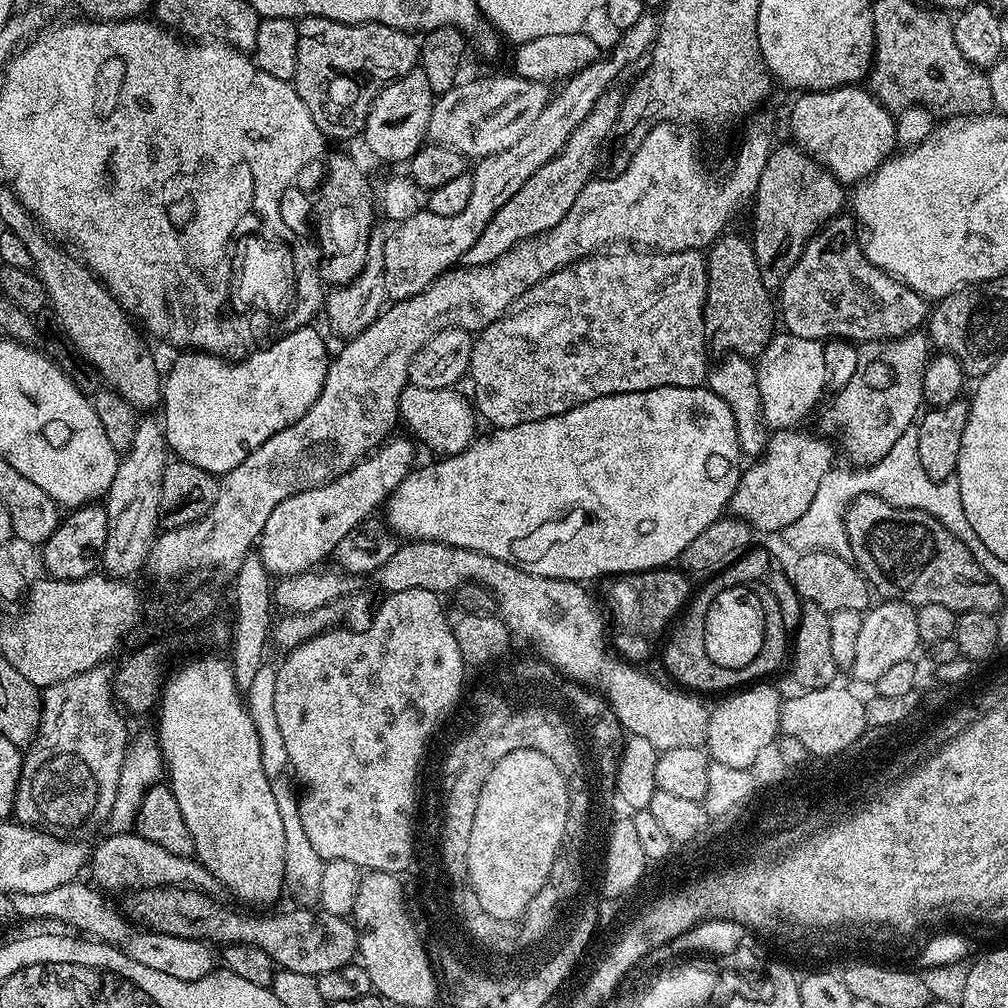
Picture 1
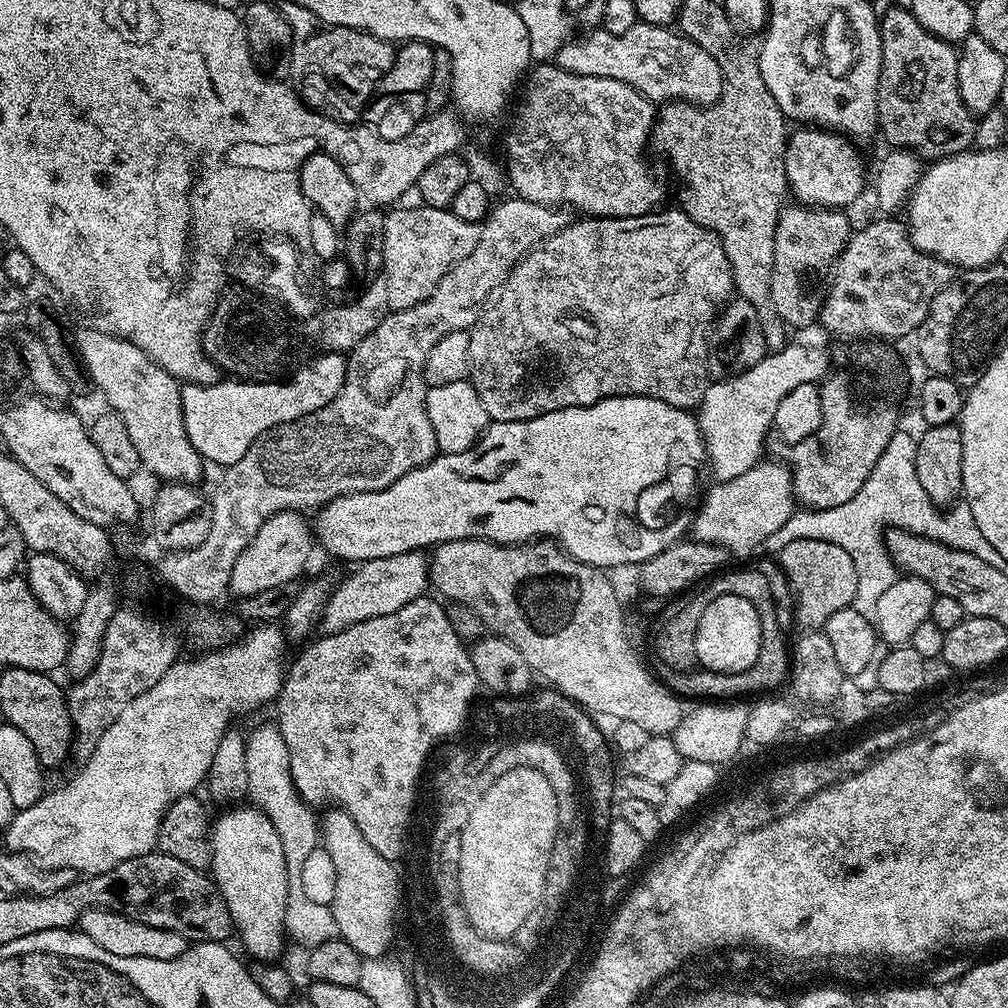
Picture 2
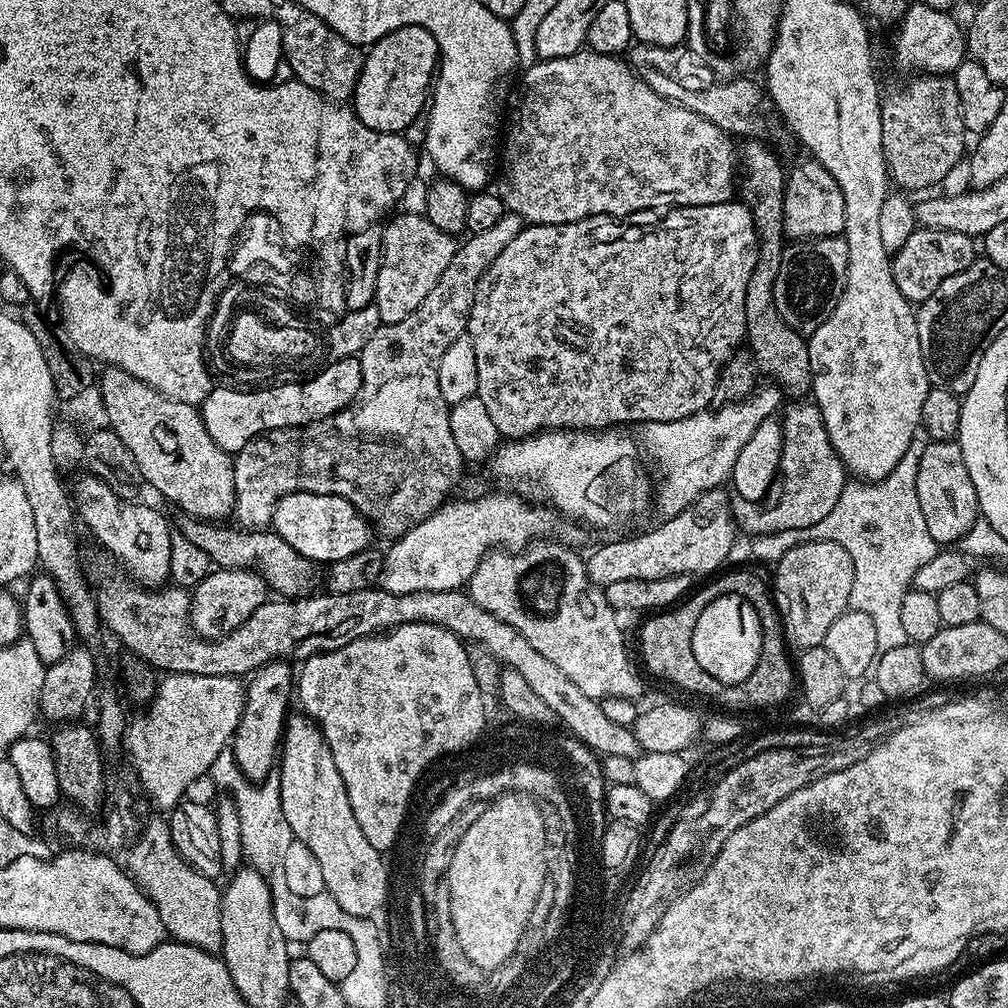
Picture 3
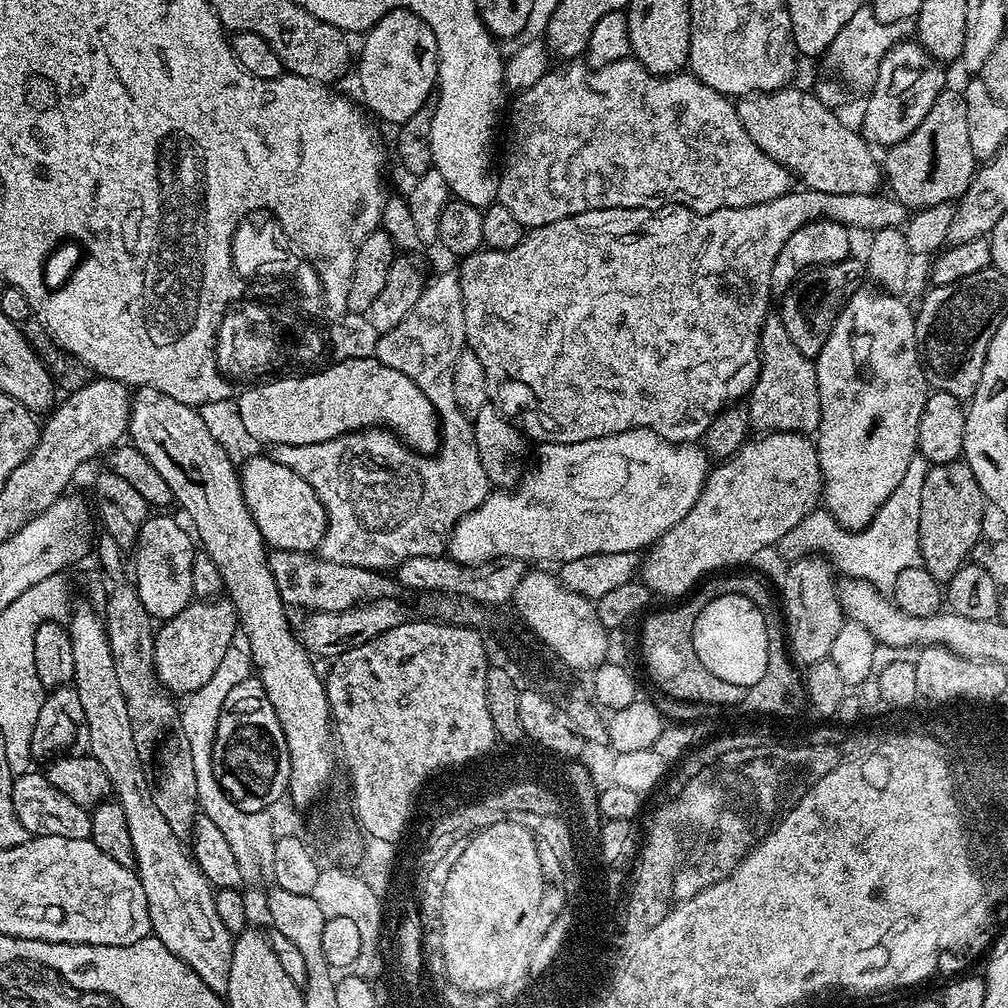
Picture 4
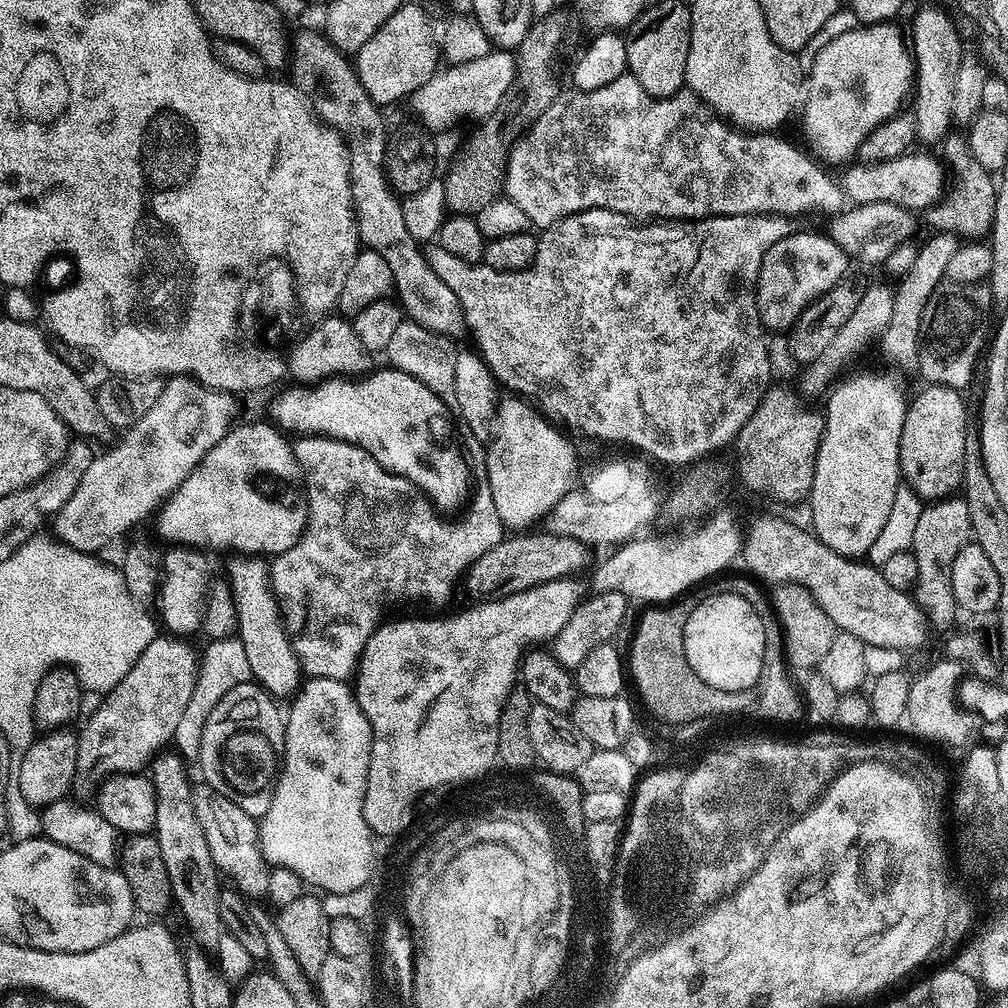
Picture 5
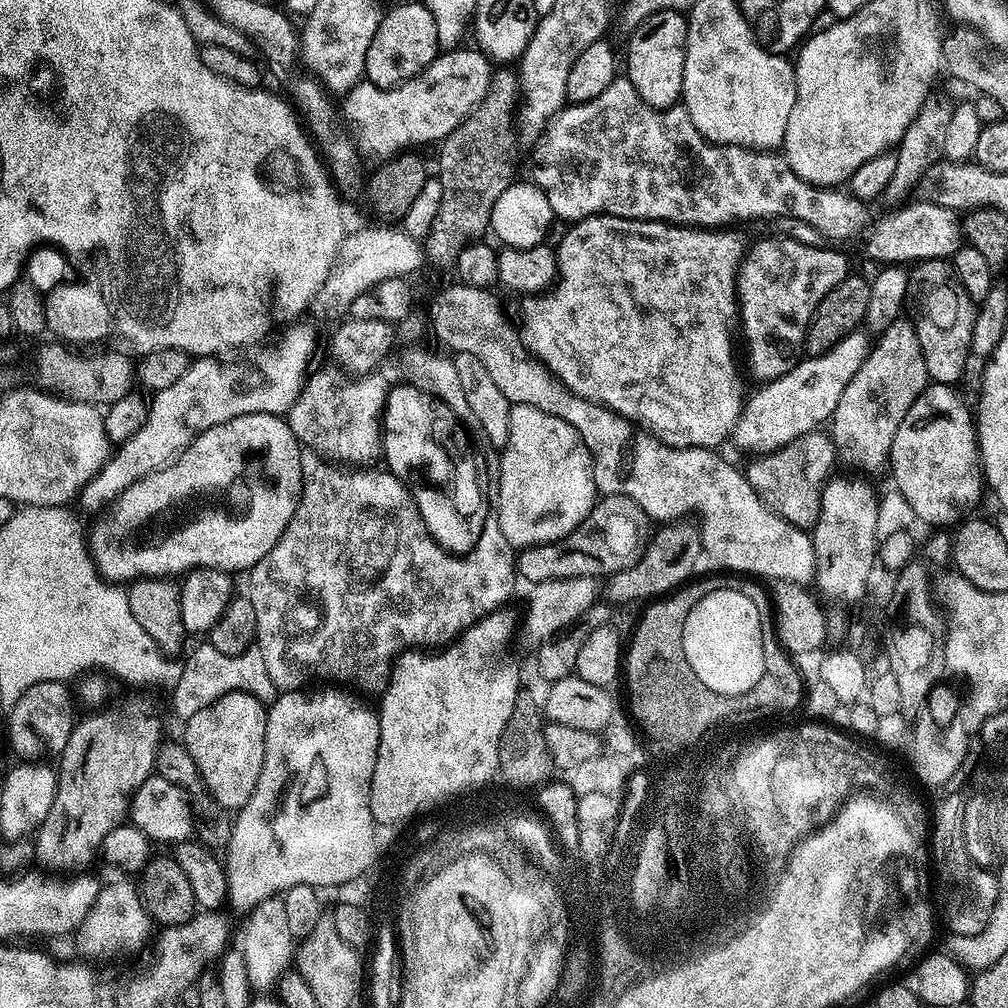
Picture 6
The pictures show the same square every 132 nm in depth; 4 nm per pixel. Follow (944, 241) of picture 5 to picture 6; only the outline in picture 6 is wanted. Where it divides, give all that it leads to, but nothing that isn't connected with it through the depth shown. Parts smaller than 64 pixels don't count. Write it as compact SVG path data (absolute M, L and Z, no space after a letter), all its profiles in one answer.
M897 318L875 337L871 351L858 366L858 374L842 390L838 406L830 421L832 445L841 457L856 460L868 469L876 470L889 463L894 434L906 410L923 394L930 383L922 346L918 342L916 325L911 319Z

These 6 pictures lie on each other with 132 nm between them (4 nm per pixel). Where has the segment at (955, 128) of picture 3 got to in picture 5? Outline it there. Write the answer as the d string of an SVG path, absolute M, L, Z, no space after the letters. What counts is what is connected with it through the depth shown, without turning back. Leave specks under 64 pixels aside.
M948 134L943 137L942 145L944 144L944 158L942 156L943 163L946 165L948 163L948 168L950 171L952 171L952 189L945 191L943 195L941 195L940 199L936 201L935 204L929 205L928 208L923 209L922 212L922 220L924 216L924 220L926 223L929 224L929 229L931 229L932 232L949 232L950 234L954 234L957 236L957 238L984 238L989 235L992 231L992 223L994 222L994 206L996 205L996 180L994 179L993 173L988 172L985 170L985 168L982 167L978 163L978 158L974 158L974 154L970 150L970 146L968 145L967 139L963 135L960 136L952 136L953 134Z

